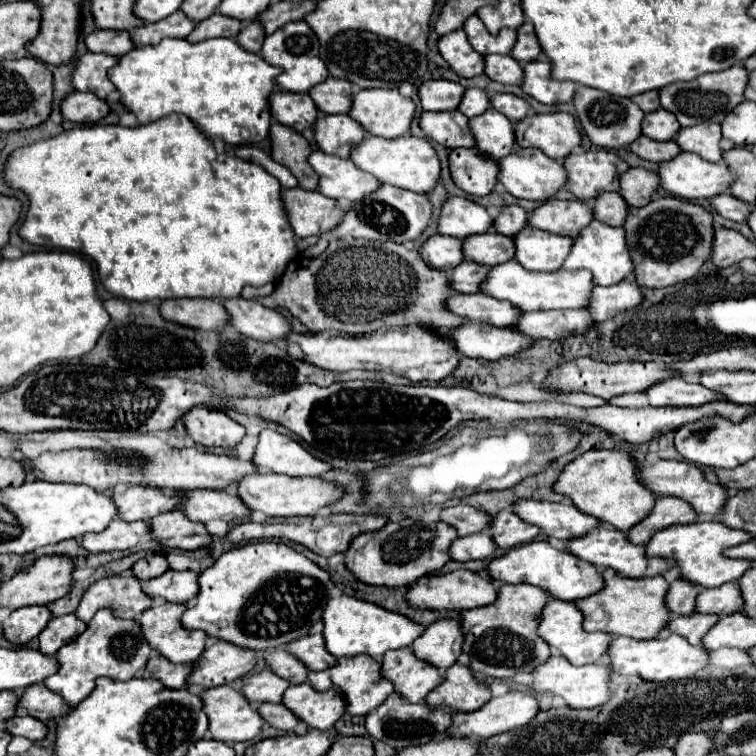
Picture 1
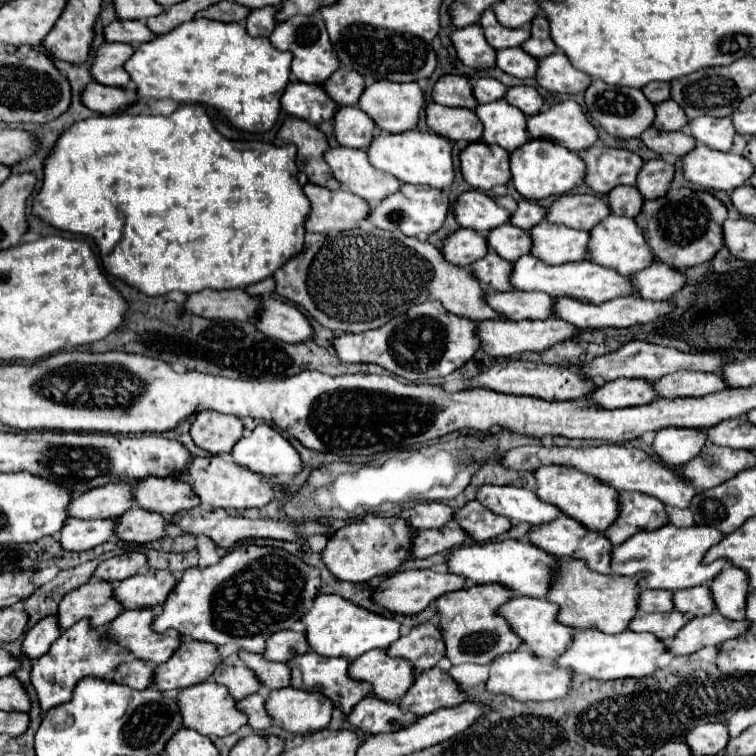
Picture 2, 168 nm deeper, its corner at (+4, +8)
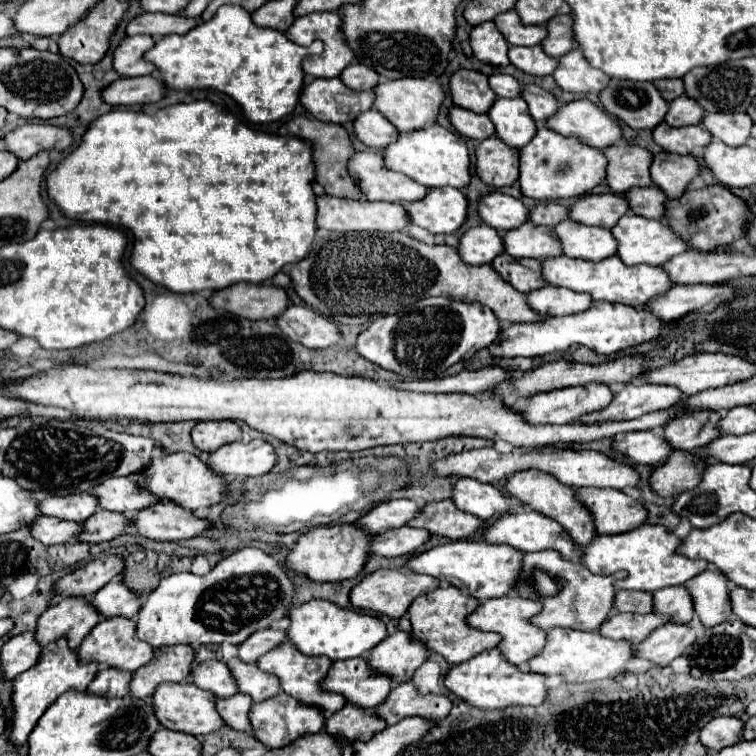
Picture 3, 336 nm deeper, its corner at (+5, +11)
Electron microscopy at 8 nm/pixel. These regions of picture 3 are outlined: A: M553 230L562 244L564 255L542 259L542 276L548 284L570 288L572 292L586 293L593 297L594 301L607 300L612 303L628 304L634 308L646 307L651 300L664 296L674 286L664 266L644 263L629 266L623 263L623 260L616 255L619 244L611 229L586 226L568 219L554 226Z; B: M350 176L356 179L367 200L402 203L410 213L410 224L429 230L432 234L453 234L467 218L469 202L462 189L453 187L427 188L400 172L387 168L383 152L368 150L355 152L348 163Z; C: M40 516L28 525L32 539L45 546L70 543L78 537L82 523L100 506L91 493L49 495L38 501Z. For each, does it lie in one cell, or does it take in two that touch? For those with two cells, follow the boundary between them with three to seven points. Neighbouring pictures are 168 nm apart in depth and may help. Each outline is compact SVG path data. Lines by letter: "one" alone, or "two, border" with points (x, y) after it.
A: two, border (563, 255), (593, 261), (603, 259), (609, 255), (615, 255)
B: two, border (429, 189), (424, 198), (416, 202), (402, 203)
C: two, border (40, 515), (48, 515), (53, 518), (81, 523)

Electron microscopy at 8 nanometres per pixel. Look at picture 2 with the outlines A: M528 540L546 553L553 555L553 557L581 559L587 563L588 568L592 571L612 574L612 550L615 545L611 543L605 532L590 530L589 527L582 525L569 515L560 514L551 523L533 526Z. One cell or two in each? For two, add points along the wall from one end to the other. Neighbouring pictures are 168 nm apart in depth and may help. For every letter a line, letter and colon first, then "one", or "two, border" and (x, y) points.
A: one

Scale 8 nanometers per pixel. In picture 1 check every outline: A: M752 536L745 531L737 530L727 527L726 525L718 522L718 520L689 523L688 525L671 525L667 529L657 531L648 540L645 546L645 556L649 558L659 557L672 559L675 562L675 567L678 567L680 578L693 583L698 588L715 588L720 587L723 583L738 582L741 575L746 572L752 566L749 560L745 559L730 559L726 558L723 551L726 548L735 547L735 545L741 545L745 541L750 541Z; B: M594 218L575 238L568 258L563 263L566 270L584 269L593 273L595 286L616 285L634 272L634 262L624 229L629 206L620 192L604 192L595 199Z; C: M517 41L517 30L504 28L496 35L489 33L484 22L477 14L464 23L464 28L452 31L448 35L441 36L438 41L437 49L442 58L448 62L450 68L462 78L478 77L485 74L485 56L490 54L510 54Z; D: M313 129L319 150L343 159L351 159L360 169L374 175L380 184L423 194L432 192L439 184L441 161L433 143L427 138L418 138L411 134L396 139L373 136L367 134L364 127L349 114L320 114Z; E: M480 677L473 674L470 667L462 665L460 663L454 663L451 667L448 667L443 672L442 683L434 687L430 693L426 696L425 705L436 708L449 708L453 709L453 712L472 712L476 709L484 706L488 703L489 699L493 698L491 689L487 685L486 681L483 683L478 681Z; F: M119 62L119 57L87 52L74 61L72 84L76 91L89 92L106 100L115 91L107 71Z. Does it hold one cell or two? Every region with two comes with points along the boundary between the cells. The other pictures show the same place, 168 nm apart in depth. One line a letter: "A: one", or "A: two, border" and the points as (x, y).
A: one
B: two, border (595, 220), (600, 220), (612, 226), (623, 226)
C: two, border (464, 28), (463, 30), (469, 44), (484, 56)
D: two, border (367, 134), (352, 149), (351, 158)
E: one
F: one

